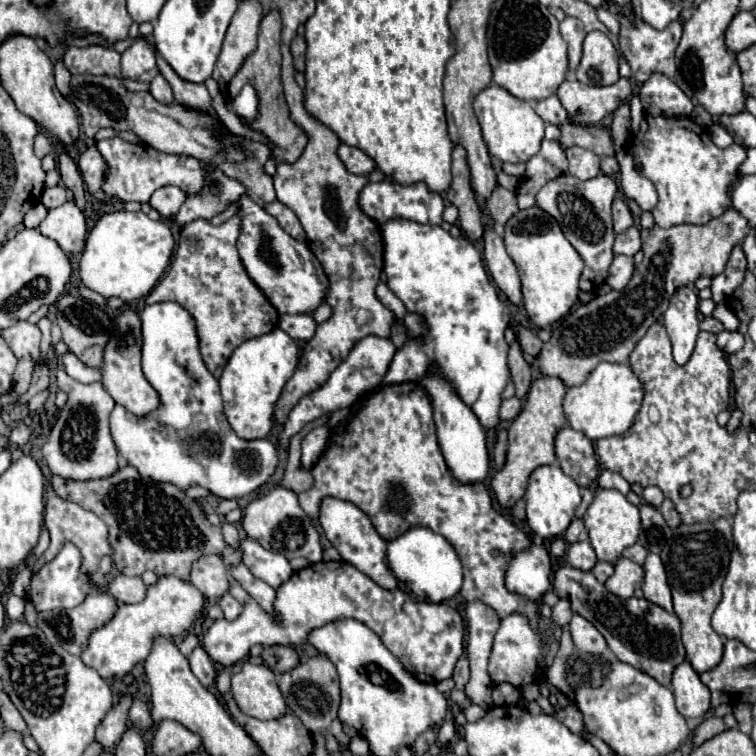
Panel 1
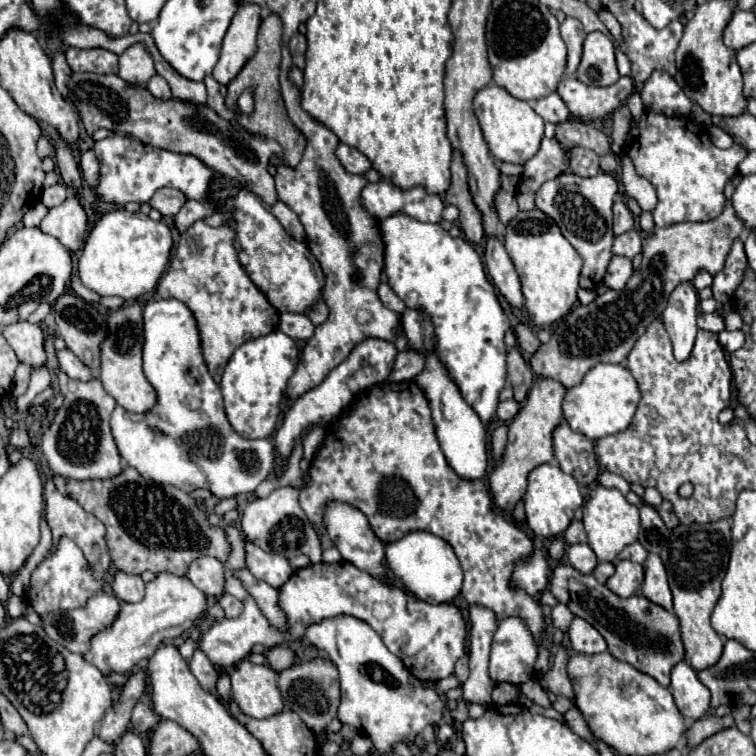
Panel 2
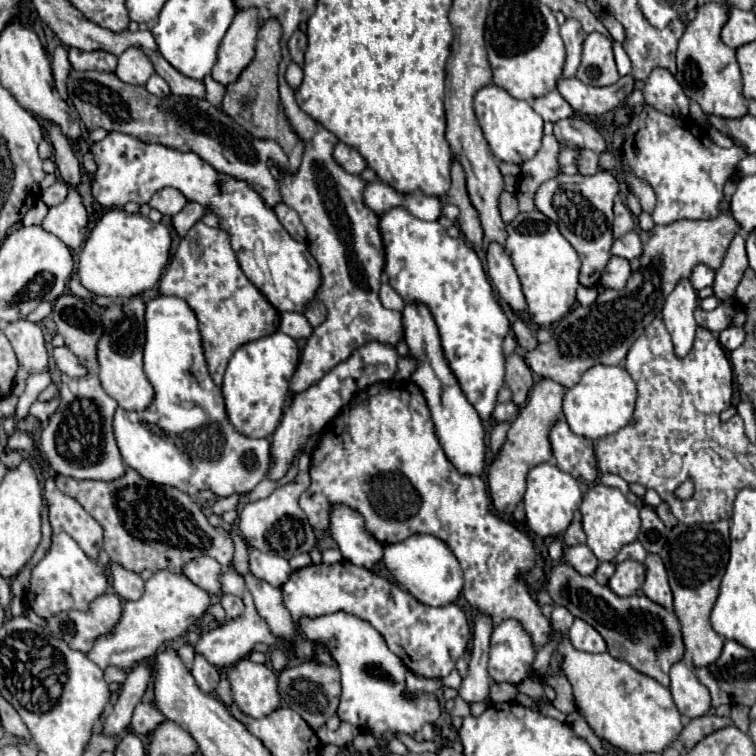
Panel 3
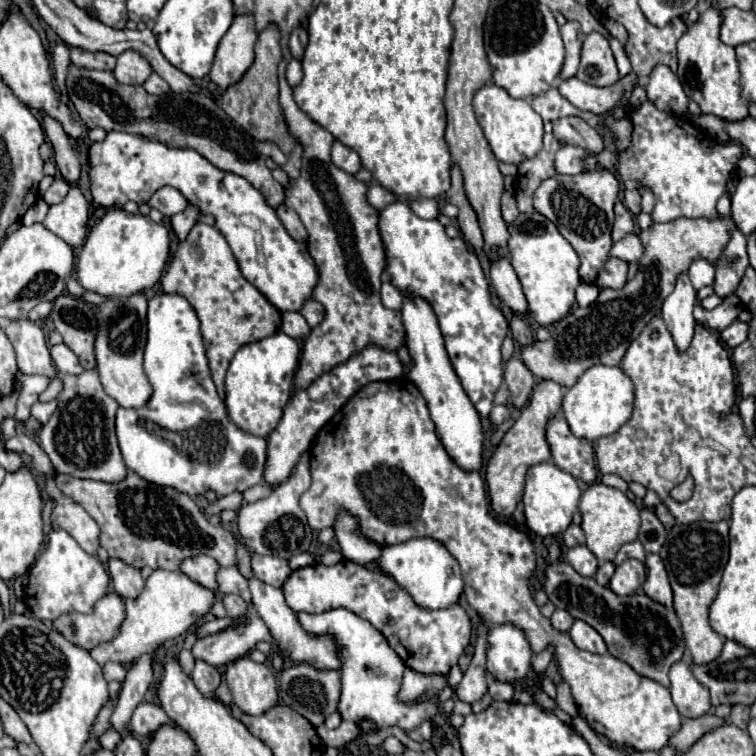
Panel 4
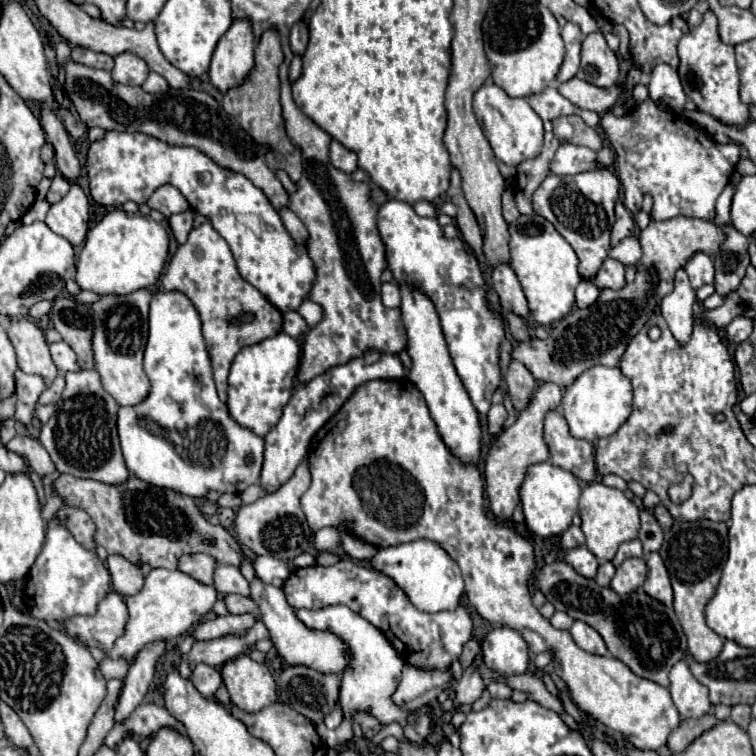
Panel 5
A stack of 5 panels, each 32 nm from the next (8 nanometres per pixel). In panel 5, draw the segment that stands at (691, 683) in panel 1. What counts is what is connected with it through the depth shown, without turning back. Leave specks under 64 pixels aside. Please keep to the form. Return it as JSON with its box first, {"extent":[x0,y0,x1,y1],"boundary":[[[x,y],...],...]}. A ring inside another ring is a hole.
{"extent":[670,660,712,718],"boundary":[[[684,660],[670,670],[670,694],[680,718],[700,718],[712,708],[708,688],[692,676]]]}

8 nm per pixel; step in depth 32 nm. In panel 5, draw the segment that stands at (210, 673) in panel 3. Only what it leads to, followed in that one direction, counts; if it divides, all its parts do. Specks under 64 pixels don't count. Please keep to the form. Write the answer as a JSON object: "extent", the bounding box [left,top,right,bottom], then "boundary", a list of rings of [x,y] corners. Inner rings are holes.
{"extent":[190,664,222,698],"boundary":[[[198,664],[190,676],[194,688],[204,696],[204,698],[212,698],[214,692],[222,686],[222,678],[220,672],[212,666],[206,664]]]}

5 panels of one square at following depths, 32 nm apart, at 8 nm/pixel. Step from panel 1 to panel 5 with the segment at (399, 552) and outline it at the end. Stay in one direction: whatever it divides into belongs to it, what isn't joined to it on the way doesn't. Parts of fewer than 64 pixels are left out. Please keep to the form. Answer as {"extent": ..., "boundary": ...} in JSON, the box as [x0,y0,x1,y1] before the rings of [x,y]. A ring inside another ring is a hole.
{"extent":[370,540,464,612],"boundary":[[[414,540],[390,548],[380,548],[370,558],[370,566],[376,572],[396,580],[396,584],[400,584],[400,590],[408,592],[408,600],[412,600],[412,604],[416,604],[416,608],[420,608],[422,612],[452,612],[452,608],[458,608],[460,604],[460,596],[464,592],[460,568],[438,544],[430,540]]]}

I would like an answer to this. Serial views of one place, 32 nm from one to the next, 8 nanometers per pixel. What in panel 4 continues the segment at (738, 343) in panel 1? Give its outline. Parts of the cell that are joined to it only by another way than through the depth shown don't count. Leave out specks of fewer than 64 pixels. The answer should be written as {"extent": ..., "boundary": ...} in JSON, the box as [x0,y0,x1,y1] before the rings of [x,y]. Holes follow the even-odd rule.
{"extent":[722,318,750,348],"boundary":[[[736,318],[726,330],[722,330],[722,340],[724,340],[728,346],[736,348],[738,344],[742,344],[742,342],[746,340],[746,336],[748,336],[748,328],[750,328],[748,322],[742,322],[742,320]]]}

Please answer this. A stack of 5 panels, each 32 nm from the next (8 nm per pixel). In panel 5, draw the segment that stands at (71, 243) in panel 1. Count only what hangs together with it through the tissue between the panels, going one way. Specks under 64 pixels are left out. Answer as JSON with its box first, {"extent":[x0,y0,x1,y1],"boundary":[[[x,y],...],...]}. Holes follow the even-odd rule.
{"extent":[44,184,88,246],"boundary":[[[72,184],[68,194],[50,206],[44,222],[52,232],[64,236],[72,246],[78,246],[84,242],[88,232],[88,212],[88,196],[78,184]]]}

